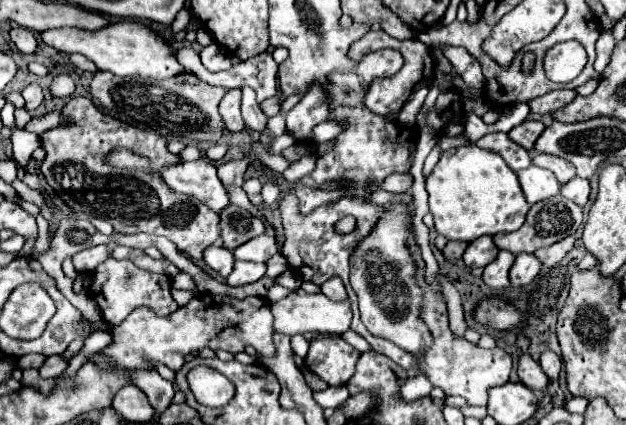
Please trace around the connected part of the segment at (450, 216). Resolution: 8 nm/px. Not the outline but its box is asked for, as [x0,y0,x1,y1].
[426,144,530,268]

